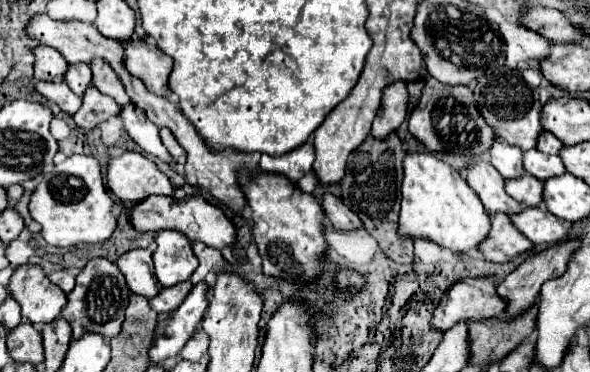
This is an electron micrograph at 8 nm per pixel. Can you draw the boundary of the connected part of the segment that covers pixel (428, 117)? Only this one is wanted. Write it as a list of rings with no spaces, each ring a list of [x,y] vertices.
[[[435,78],[425,80],[419,104],[409,116],[409,132],[417,140],[421,140],[427,146],[427,150],[465,154],[469,158],[483,156],[485,150],[489,150],[491,142],[495,140],[491,126],[487,126],[487,122],[479,114],[479,108],[475,106],[471,90],[463,84],[449,86]]]

